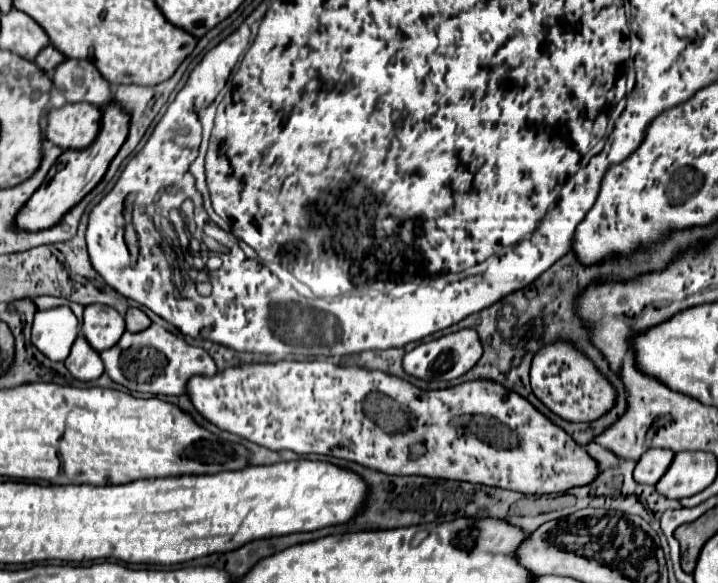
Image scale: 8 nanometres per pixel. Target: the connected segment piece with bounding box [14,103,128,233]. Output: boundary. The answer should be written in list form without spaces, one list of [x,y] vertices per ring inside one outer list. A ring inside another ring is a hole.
[[[112,103],[112,107],[102,107],[102,129],[100,135],[96,137],[96,143],[84,151],[64,151],[60,159],[56,159],[46,181],[30,197],[30,201],[16,213],[14,227],[30,233],[56,227],[60,219],[100,183],[110,161],[126,141],[126,135],[128,135],[128,115],[116,103]]]

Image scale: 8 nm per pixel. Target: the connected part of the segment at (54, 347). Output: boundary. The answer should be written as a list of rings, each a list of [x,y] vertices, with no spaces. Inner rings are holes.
[[[66,307],[38,311],[32,325],[32,343],[52,361],[64,361],[78,335],[78,319]]]

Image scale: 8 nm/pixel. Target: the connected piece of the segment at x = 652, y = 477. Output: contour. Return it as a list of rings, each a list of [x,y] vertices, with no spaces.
[[[652,449],[652,451],[644,453],[640,457],[640,461],[636,463],[634,479],[638,483],[656,485],[660,481],[660,477],[666,473],[666,469],[670,467],[672,459],[674,459],[674,453],[672,451],[664,451],[664,449]]]

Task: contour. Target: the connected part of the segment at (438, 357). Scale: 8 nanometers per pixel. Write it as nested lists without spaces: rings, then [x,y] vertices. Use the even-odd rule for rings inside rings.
[[[460,329],[456,333],[444,335],[440,339],[432,339],[426,343],[420,343],[418,347],[414,347],[410,353],[404,355],[402,359],[402,369],[422,381],[452,381],[460,375],[464,375],[466,371],[470,371],[478,359],[482,355],[482,347],[480,347],[480,339],[476,335],[474,329]]]

